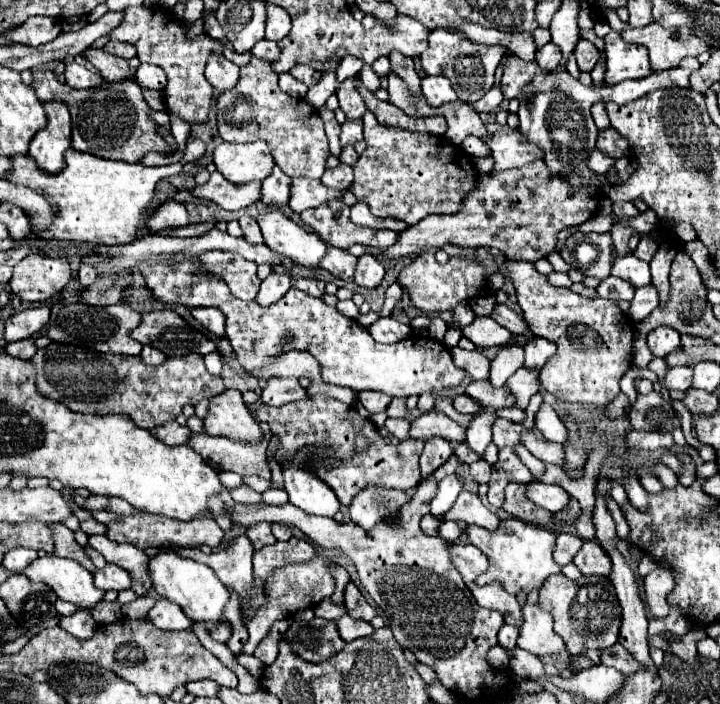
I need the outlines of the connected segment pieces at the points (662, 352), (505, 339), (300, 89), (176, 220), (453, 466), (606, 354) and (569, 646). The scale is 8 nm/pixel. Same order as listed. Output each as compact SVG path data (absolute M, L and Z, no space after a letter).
M660 326L654 328L648 334L648 348L654 356L668 356L672 350L676 350L680 344L680 332L676 332L676 328L672 326Z
M490 316L476 318L470 326L462 328L462 334L476 344L476 348L488 348L488 346L506 346L512 340L512 332L500 326Z
M284 72L284 74L280 74L278 76L280 78L280 88L286 92L286 94L290 94L290 96L294 96L294 98L304 98L304 94L306 94L306 90L308 90L308 86L304 86L300 80L296 80L296 78L292 78L288 72Z
M174 200L164 202L156 214L146 222L146 226L152 232L162 232L162 230L174 230L180 226L188 226L190 224L190 216L188 210L184 208L184 204L178 204Z
M452 456L444 466L440 466L440 470L436 470L436 474L432 474L432 478L440 480L440 478L444 478L448 474L454 474L458 470L458 466L460 466L460 460L456 456Z
M506 262L506 266L516 286L524 320L536 336L544 336L558 346L556 354L544 364L544 370L540 370L544 390L564 402L608 406L620 394L620 378L630 370L632 362L634 331L627 321L614 322L616 318L612 316L624 316L618 304L550 286L548 278L536 272L532 262Z
M562 574L546 578L544 586L540 588L538 602L540 606L546 606L554 616L554 630L564 640L566 650L572 656L582 654L590 648L604 650L616 644L620 630L620 604L616 592L612 590L612 582L608 582L608 578L582 576L578 580L568 580Z

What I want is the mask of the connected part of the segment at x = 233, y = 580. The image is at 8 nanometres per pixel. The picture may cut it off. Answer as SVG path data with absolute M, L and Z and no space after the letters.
M238 536L226 550L220 550L210 556L200 550L192 550L192 548L176 548L176 552L182 558L208 564L216 572L220 582L238 594L244 624L256 618L256 612L258 612L258 608L254 606L256 594L252 594L254 590L254 576L252 576L254 550L246 536Z

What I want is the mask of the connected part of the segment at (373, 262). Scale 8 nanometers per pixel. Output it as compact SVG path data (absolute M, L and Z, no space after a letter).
M364 254L364 258L358 260L354 282L362 288L374 290L382 282L382 278L384 278L384 266L380 264L380 260L370 254Z

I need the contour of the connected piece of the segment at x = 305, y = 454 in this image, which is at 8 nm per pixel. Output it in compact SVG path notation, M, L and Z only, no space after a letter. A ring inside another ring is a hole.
M326 394L308 396L280 408L262 404L260 408L254 408L252 414L258 422L268 424L270 432L280 438L276 462L280 466L292 464L312 472L334 490L344 506L348 506L358 490L368 484L408 490L420 482L418 458L424 448L422 440L408 438L398 446L388 444L388 440L378 434L378 428L370 420L362 418L354 406L348 406ZM358 432L370 440L370 448L366 452L356 452L354 448L354 436Z

